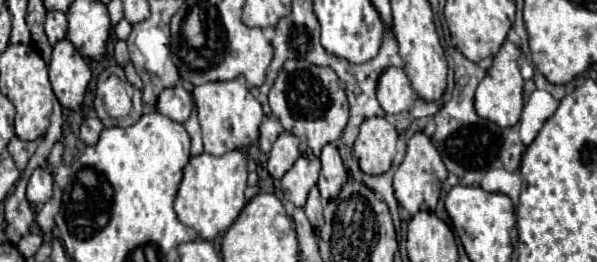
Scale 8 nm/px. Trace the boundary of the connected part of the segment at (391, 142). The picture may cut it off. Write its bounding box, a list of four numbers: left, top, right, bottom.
[354,117,398,175]

